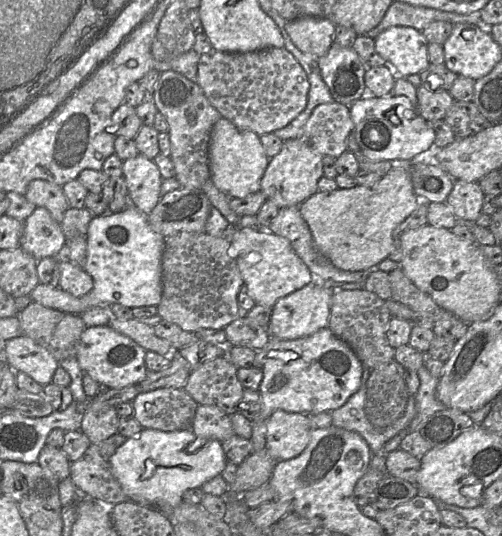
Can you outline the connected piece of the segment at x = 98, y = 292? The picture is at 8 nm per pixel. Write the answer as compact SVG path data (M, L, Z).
M128 207L116 213L94 216L87 230L87 257L84 265L84 269L93 279L92 290L83 296L74 296L59 286L38 283L30 294L31 299L45 307L71 314L82 314L88 309L111 304L120 304L128 308L158 306L162 298L164 240L162 235L151 228L147 217L135 207Z

